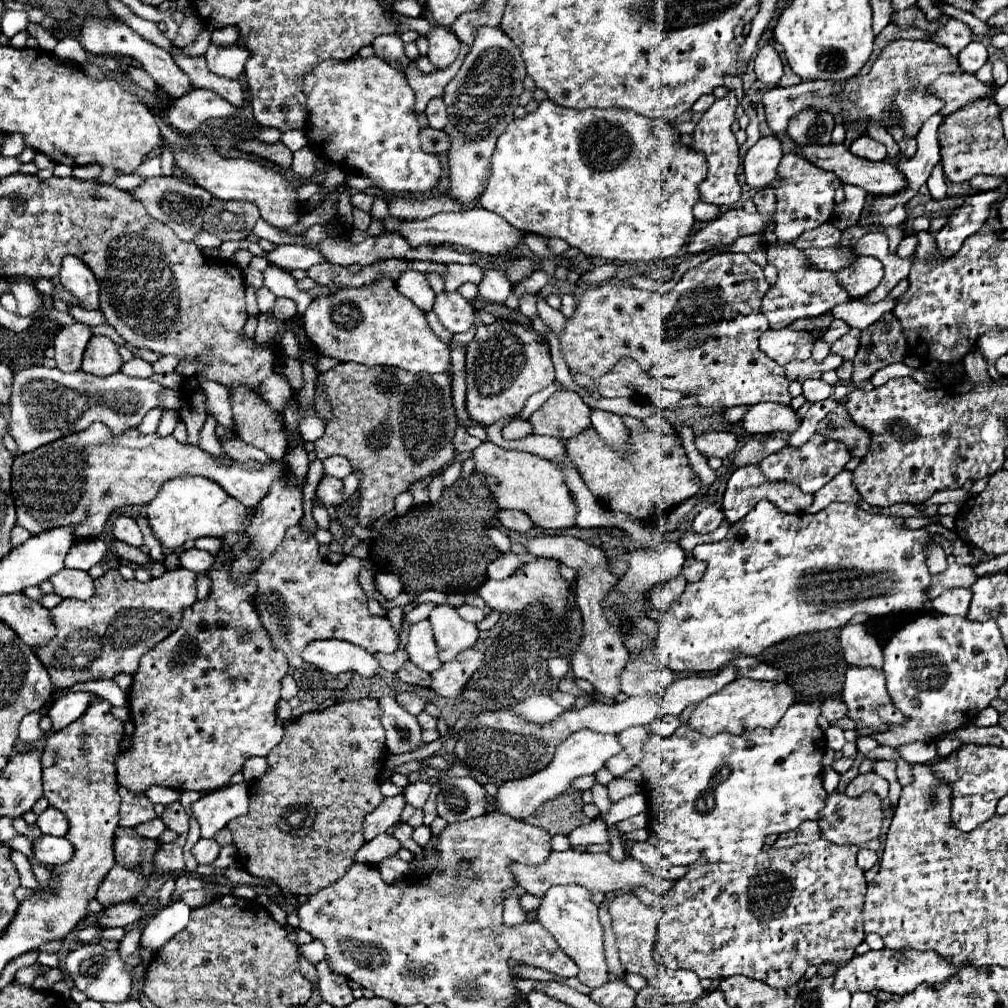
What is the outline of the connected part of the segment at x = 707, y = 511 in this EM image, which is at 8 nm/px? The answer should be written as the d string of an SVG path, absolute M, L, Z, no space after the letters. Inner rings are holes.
M719 503L705 505L699 515L693 519L693 531L695 533L713 533L721 523L725 521L723 507Z

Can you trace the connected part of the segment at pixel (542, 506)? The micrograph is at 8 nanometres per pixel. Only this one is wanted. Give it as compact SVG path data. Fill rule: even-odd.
M487 441L473 449L471 457L475 461L475 473L485 479L491 497L499 509L523 511L529 515L533 525L541 529L565 529L575 525L577 507L571 499L569 489L565 487L563 473L551 461L525 451L501 449Z

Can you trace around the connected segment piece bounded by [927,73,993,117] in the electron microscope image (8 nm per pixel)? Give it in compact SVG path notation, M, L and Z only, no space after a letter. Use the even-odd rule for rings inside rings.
M963 73L963 75L939 75L929 87L927 93L933 97L939 97L943 101L943 109L939 111L939 115L949 115L955 113L957 109L961 109L965 103L985 97L985 95L993 95L993 87L983 85L975 75Z

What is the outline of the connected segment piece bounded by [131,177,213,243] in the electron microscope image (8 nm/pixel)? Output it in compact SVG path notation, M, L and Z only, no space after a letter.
M177 177L145 179L145 183L137 189L133 189L131 195L145 205L145 209L151 217L169 225L181 241L189 241L189 243L193 243L197 239L197 235L203 233L203 215L205 215L207 205L213 199L211 193L207 193L199 185L189 183L185 179L177 179Z

